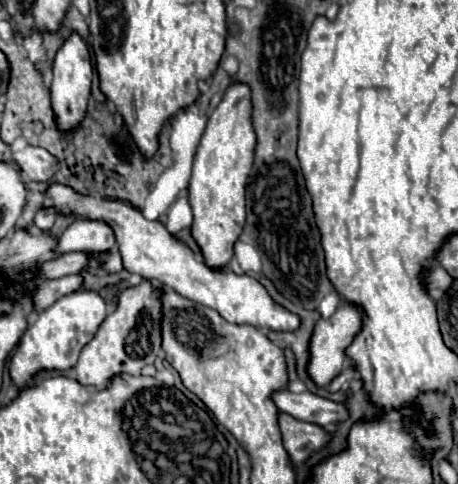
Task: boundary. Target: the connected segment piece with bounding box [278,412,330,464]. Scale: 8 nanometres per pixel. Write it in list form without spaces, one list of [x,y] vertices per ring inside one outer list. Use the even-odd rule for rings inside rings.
[[[278,412],[278,426],[282,432],[286,452],[296,464],[306,462],[316,450],[320,450],[330,440],[330,436],[320,426],[300,422],[284,412]]]

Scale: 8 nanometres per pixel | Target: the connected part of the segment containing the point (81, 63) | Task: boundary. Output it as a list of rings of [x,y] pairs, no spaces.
[[[72,34],[64,42],[64,46],[58,50],[52,72],[54,72],[54,80],[52,80],[50,100],[54,106],[54,122],[58,122],[58,126],[62,126],[62,130],[66,134],[70,134],[70,130],[74,130],[74,126],[78,126],[78,122],[82,122],[82,114],[86,114],[86,110],[88,110],[90,80],[92,80],[92,64],[90,64],[88,46],[78,34]]]

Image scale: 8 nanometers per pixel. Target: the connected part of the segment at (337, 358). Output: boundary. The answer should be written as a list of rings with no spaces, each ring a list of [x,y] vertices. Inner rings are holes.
[[[340,304],[338,310],[328,318],[328,320],[318,320],[314,326],[314,332],[310,336],[310,358],[308,358],[308,376],[318,388],[328,386],[342,370],[342,364],[346,360],[346,346],[352,342],[352,338],[360,332],[362,326],[362,312],[356,306],[350,304]]]

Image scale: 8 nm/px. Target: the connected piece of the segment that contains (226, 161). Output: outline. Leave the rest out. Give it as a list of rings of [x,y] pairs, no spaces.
[[[246,84],[228,86],[208,116],[206,130],[192,162],[192,178],[188,186],[188,200],[194,214],[192,238],[196,240],[206,266],[214,270],[222,270],[230,264],[234,244],[240,238],[246,218],[244,188],[256,146],[250,112],[250,88]]]

